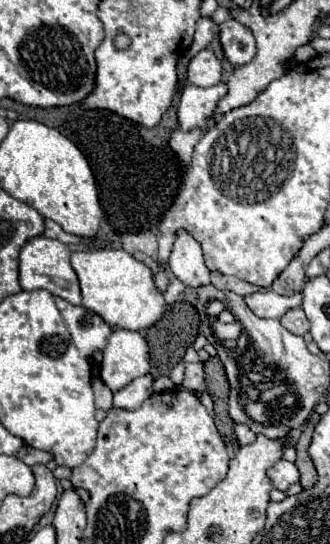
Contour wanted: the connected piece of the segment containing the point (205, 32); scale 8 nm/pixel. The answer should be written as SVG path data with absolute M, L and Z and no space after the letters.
M202 17L198 23L196 23L196 35L194 35L194 43L192 43L192 47L188 49L188 53L186 53L186 57L188 59L192 59L200 49L204 49L204 47L208 47L208 43L218 35L218 31L220 31L220 27L218 27L218 23L214 23L210 17Z

